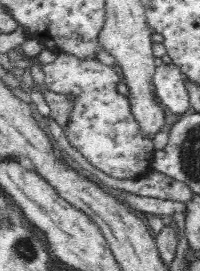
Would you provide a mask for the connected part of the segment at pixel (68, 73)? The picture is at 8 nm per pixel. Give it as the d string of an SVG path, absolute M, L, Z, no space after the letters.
M58 53L53 62L41 63L35 56L30 58L30 62L40 64L44 84L50 91L79 95L65 134L70 144L95 168L118 179L145 177L153 170L150 166L156 151L153 141L140 134L127 97L116 89L119 76L113 67L103 64L96 57L77 57L69 53Z

